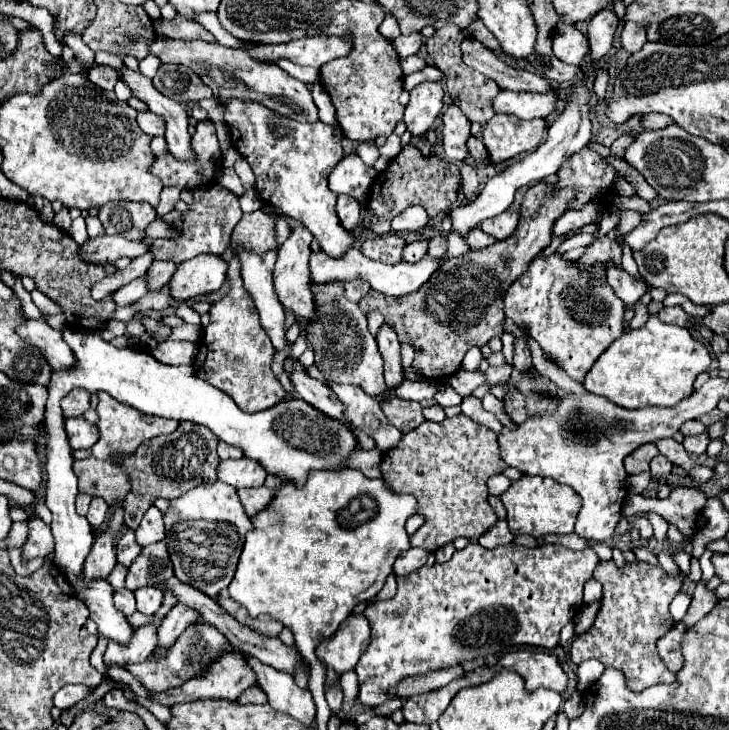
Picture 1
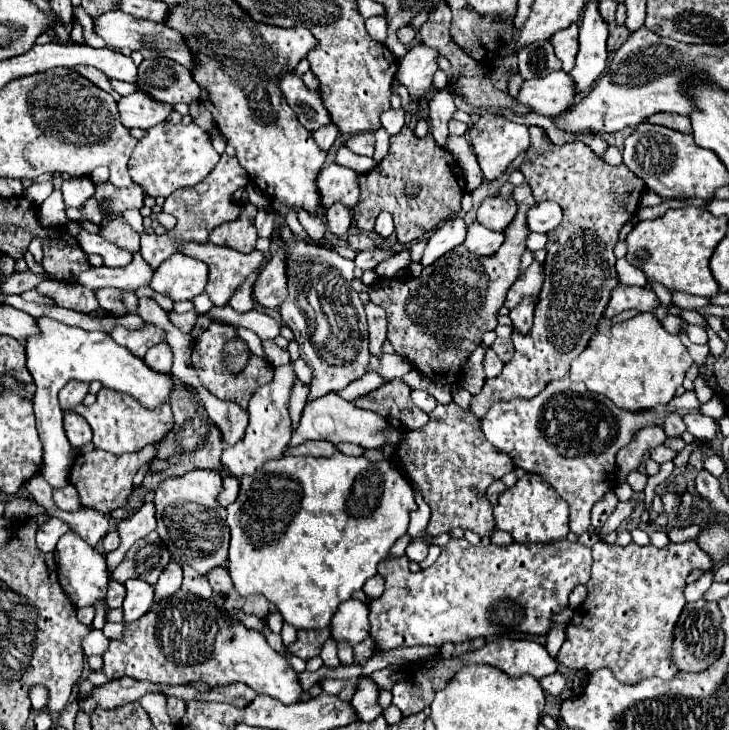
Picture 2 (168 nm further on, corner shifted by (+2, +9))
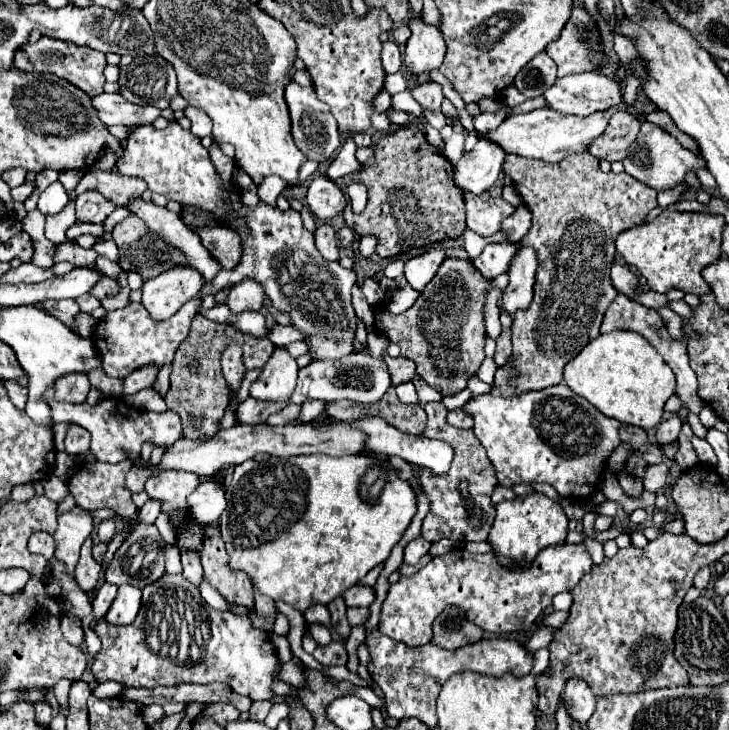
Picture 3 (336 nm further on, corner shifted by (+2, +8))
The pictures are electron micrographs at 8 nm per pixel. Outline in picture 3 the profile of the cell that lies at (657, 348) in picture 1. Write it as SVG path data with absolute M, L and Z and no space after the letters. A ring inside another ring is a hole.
M611 331L591 341L579 357L565 365L563 383L585 397L607 417L651 429L659 425L665 401L675 393L675 373L647 339L631 331Z

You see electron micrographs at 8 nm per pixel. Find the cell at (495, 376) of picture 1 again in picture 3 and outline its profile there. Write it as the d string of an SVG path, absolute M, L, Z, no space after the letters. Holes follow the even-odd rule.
M485 357L485 361L481 363L481 367L479 367L479 371L477 371L477 377L481 379L481 381L485 381L485 383L489 383L489 385L493 385L495 371L497 371L497 365L495 365L495 361L491 359L491 357Z

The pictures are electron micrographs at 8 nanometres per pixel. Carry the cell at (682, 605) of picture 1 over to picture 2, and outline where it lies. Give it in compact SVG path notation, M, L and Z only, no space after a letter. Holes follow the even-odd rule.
M709 570L709 572L705 572L697 582L687 584L687 588L685 588L685 598L687 598L687 602L695 602L695 600L703 598L703 594L705 594L705 590L711 586L711 582L713 582L713 574L711 574L711 570Z

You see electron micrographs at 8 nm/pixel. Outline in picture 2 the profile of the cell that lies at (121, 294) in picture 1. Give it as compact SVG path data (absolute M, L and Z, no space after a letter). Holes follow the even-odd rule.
M101 288L95 292L95 298L99 302L99 308L103 310L115 310L119 314L125 314L125 308L121 304L121 290L115 290L115 288Z

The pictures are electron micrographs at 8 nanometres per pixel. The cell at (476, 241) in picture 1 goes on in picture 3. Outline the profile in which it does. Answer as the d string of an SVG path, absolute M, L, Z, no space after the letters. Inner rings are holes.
M489 243L481 251L481 255L473 259L473 265L483 273L483 277L495 279L497 275L507 271L515 251L517 251L517 245L511 245L511 243Z

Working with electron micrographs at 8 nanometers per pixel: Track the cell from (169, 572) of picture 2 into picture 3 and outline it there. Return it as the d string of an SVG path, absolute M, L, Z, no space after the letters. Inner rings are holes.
M177 547L165 549L165 571L167 573L181 573L181 561L179 561L179 549Z

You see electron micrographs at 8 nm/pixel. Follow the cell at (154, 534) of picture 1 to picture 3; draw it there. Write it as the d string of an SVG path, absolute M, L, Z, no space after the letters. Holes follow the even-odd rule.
M149 499L149 501L139 509L139 515L137 515L139 519L137 519L137 521L141 521L141 523L153 523L155 517L159 515L159 511L161 511L161 503Z

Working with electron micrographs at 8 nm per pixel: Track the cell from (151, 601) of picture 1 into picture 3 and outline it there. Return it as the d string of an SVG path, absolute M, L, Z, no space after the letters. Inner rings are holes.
M121 585L109 613L105 615L105 621L113 625L129 625L131 621L135 621L139 609L141 589L135 589L135 585Z

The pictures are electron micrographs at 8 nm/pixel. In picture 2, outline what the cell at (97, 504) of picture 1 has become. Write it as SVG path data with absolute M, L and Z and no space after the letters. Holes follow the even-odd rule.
M79 508L77 512L63 512L61 516L63 522L69 524L69 528L75 528L75 532L87 542L91 544L91 548L97 548L99 540L107 534L109 530L109 522L105 518L105 514L95 512L93 508Z

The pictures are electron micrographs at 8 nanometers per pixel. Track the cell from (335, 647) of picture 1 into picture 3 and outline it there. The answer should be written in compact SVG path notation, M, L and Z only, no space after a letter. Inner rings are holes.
M349 607L347 609L347 619L349 619L351 627L361 627L367 621L367 617L369 617L369 609L365 609L365 607Z

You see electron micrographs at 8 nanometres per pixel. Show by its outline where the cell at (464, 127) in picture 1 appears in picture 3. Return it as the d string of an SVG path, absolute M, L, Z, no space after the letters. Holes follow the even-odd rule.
M425 83L425 85L419 85L415 87L413 91L413 97L419 101L419 105L427 111L439 111L441 109L441 103L443 103L443 91L441 91L441 85L437 83Z

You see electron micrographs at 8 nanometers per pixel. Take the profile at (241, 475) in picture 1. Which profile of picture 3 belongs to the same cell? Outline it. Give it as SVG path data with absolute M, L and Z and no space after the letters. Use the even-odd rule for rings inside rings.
M279 347L263 367L261 377L251 385L251 397L259 401L283 401L289 403L295 383L297 383L297 363L287 353L285 347Z

